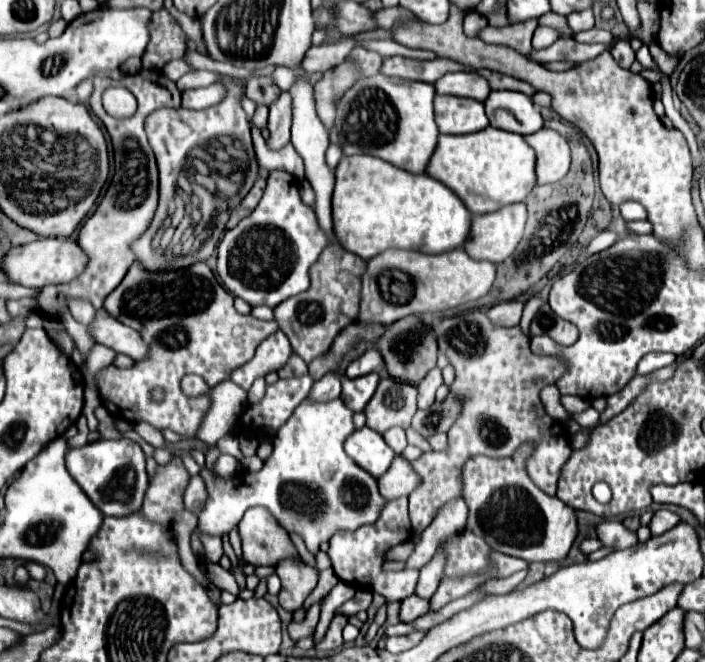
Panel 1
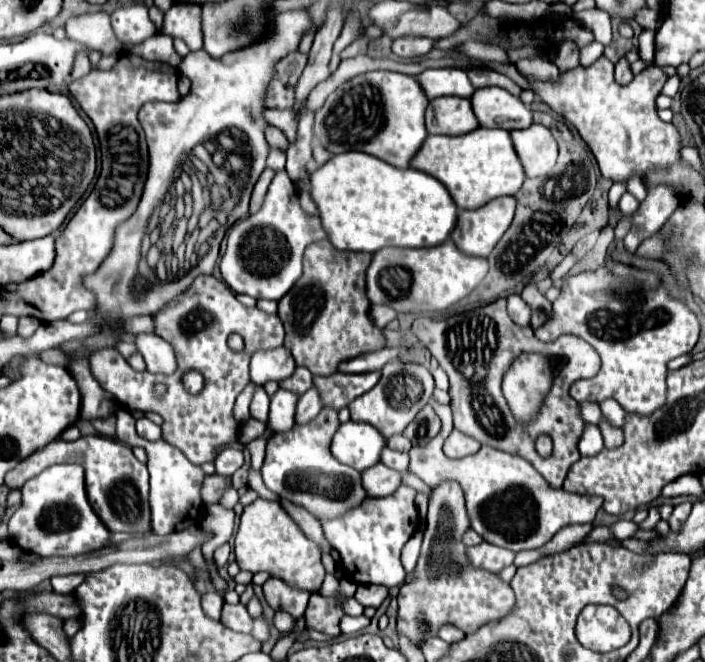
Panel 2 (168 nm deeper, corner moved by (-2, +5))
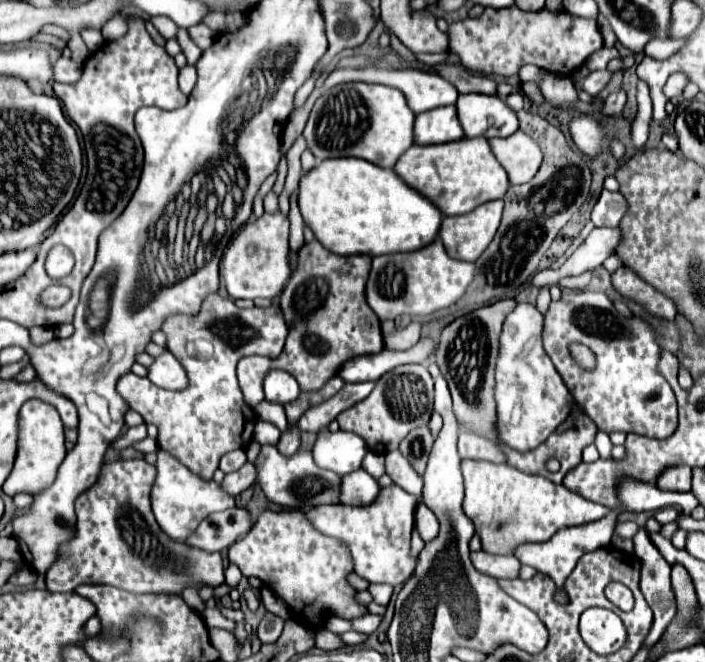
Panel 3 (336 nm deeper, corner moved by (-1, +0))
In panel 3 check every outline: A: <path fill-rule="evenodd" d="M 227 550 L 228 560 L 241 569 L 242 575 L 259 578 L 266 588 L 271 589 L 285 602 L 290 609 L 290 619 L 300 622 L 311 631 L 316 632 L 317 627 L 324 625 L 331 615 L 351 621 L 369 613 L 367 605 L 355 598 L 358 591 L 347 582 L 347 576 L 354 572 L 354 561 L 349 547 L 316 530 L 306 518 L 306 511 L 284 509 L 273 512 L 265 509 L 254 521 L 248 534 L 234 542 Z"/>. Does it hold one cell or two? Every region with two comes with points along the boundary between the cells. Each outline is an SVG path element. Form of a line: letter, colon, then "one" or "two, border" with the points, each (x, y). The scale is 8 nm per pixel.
A: one

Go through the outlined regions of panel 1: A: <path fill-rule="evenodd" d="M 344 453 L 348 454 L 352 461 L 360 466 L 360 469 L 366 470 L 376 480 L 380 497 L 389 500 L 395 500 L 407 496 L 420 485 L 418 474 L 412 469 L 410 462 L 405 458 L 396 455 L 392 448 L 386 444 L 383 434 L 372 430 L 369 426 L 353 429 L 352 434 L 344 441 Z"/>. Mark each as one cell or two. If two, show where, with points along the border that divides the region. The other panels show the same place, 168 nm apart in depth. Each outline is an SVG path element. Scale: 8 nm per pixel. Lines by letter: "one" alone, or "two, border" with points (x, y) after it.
A: two, border (396, 455), (391, 460), (390, 465), (375, 479)

